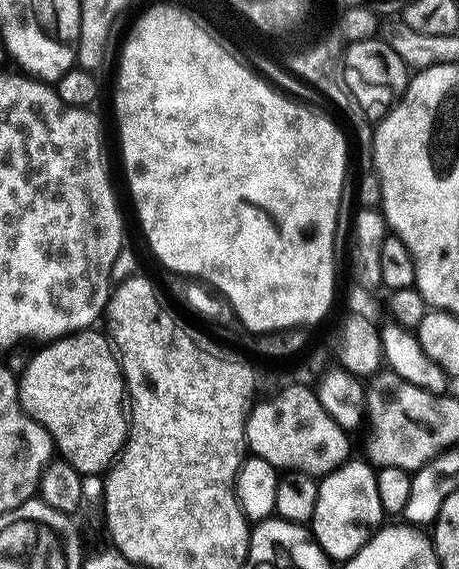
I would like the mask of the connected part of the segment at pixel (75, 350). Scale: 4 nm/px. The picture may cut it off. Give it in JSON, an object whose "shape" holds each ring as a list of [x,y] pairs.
{"shape":[[[99,329],[78,330],[62,338],[49,341],[28,362],[24,374],[19,375],[20,395],[24,407],[50,432],[63,461],[69,462],[82,476],[103,475],[115,463],[128,441],[130,414],[126,409],[124,371],[109,335]]]}

